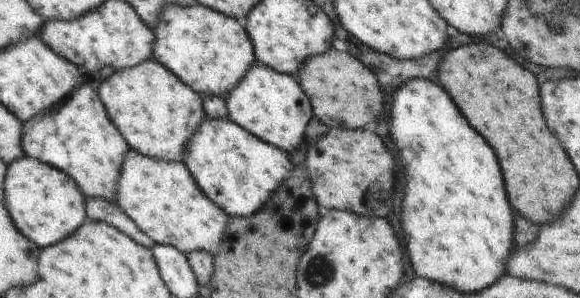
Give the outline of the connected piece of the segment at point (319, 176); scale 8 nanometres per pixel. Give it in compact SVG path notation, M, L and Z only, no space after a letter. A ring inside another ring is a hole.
M333 128L320 139L308 142L310 149L302 165L308 171L318 206L328 211L350 211L366 217L386 217L390 213L395 163L380 139L370 130Z

